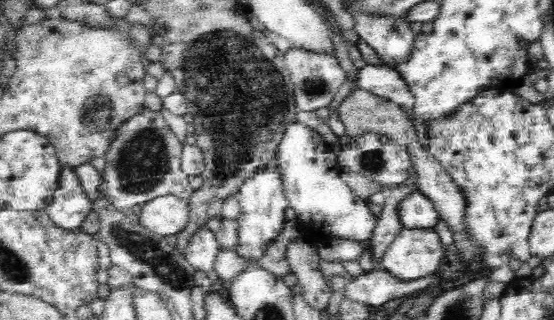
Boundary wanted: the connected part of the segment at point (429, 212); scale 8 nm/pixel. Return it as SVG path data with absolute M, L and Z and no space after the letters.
M419 190L410 194L404 202L400 202L398 211L400 211L402 225L412 230L434 231L440 219L434 204L431 204L431 201L427 200L426 196Z

